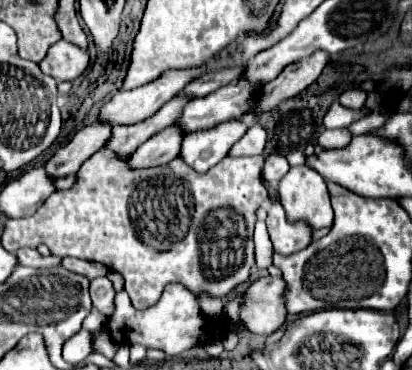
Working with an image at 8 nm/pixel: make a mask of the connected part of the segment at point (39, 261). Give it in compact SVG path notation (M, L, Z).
M24 247L24 249L18 249L16 253L18 257L18 263L20 265L26 265L26 267L34 267L34 269L42 269L42 267L54 267L54 265L60 265L60 257L42 257L36 249L30 249L30 247Z

